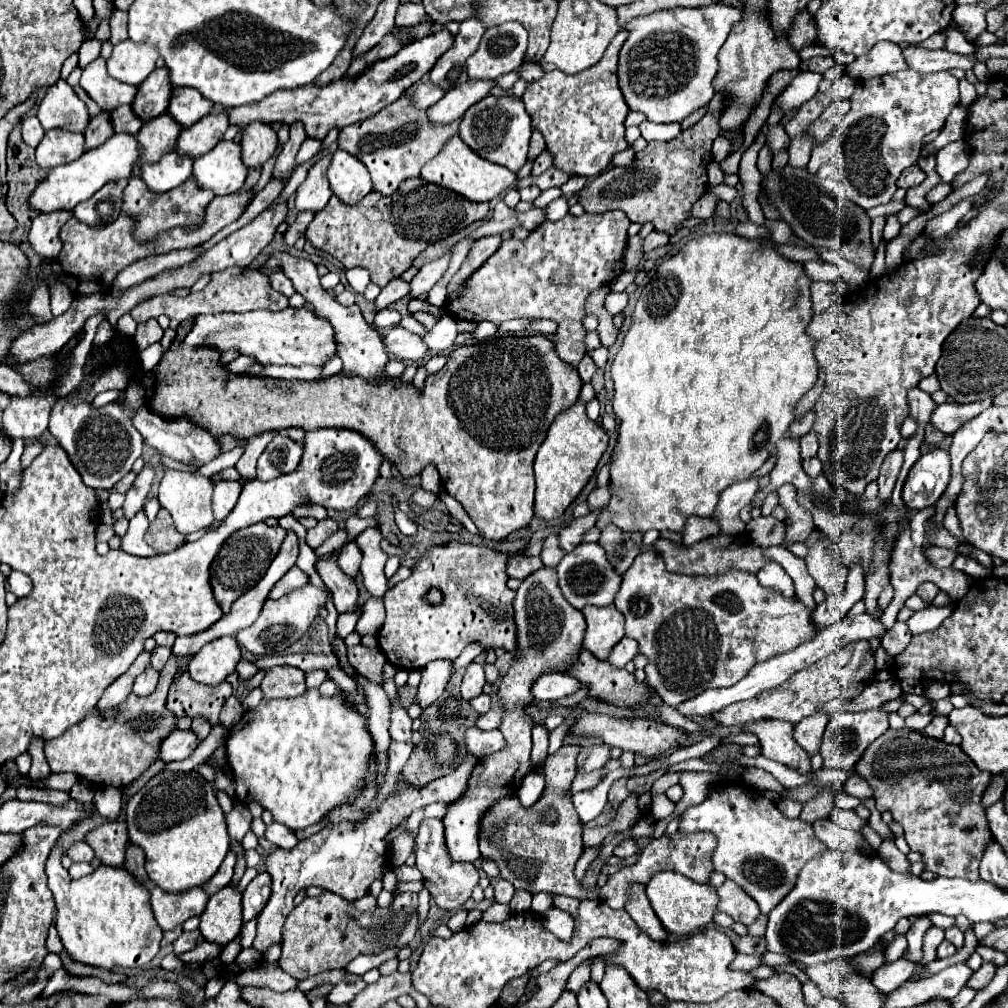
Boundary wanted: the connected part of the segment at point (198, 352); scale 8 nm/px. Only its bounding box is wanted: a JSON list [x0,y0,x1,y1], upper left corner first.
[134,335,582,541]

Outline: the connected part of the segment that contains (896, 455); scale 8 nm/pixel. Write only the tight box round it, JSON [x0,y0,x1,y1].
[878,449,904,501]

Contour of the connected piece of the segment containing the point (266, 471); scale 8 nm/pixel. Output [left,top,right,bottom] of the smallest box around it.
[256,433,302,481]

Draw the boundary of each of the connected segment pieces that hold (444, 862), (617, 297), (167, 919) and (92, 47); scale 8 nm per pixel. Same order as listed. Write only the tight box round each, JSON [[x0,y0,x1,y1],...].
[[416,819,478,911],[606,293,628,315],[150,887,208,931],[78,41,100,69]]

